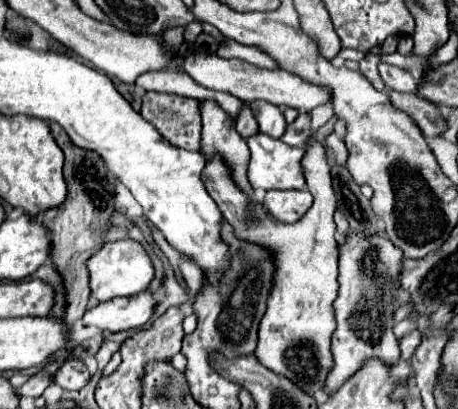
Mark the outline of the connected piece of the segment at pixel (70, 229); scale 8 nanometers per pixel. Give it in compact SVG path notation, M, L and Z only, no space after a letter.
M50 123L52 135L58 147L64 151L64 179L68 185L66 201L56 209L48 209L42 213L42 221L50 229L52 235L52 261L64 277L64 285L68 289L68 307L66 307L66 323L74 323L84 315L90 303L90 275L86 269L86 261L102 249L106 233L110 229L110 219L114 213L114 183L108 179L108 169L98 157L98 153L90 153L86 149L78 149L72 145L70 137L58 123Z

